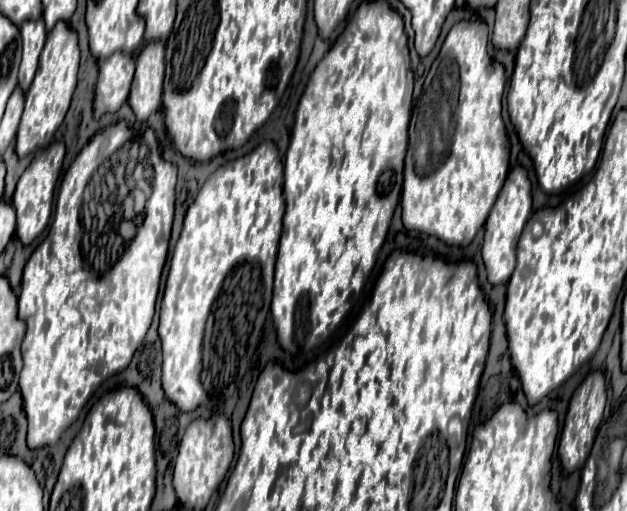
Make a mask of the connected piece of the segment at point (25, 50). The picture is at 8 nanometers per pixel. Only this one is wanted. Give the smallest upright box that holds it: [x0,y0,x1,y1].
[18,19,46,91]

